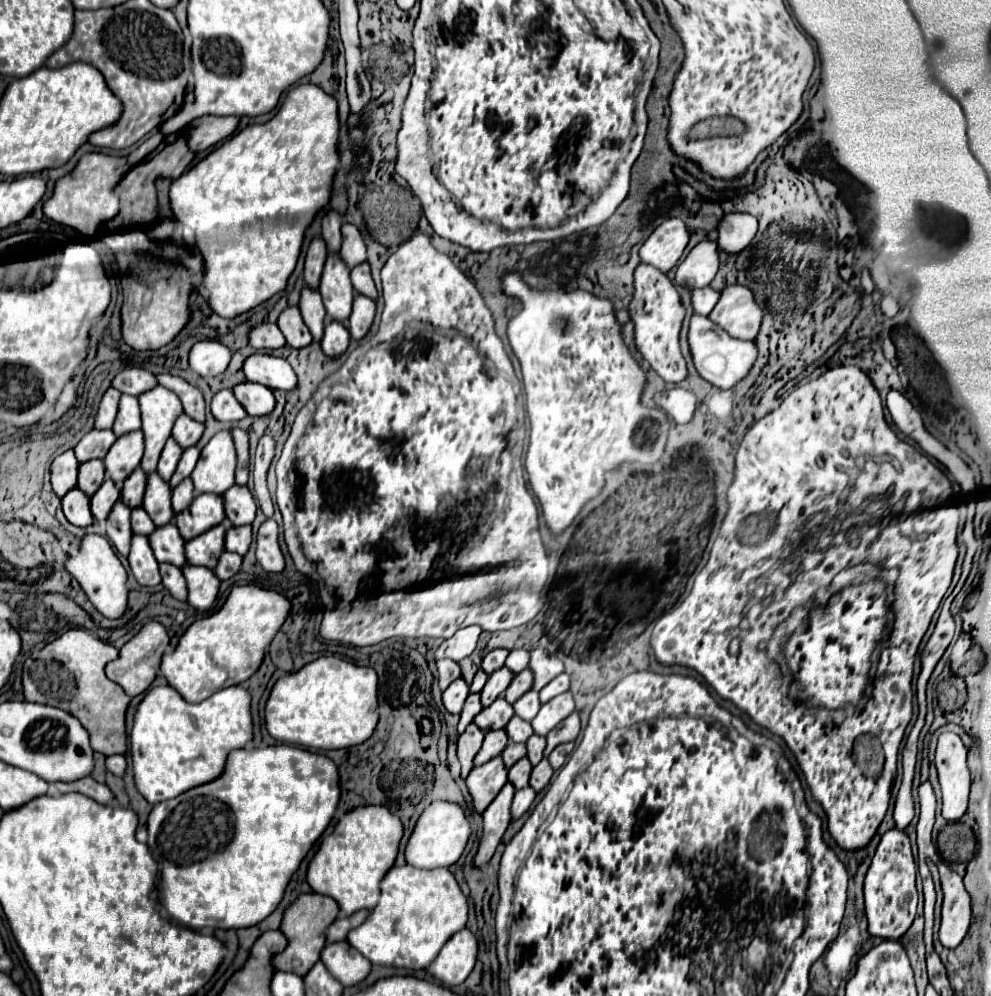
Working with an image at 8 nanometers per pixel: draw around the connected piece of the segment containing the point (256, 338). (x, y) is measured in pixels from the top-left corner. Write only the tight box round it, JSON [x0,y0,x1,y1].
[249,323,287,349]

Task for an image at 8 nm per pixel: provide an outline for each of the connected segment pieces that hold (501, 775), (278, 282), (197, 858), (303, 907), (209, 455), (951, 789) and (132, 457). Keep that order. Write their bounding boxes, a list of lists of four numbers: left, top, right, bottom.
[[467,757,507,813],[169,85,339,317],[149,745,341,929],[273,893,339,975],[191,431,237,495],[935,733,971,821],[105,431,143,487]]

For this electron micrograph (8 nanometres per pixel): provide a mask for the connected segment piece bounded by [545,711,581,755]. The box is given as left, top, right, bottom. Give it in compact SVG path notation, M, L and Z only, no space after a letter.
M573 711L565 721L561 721L561 725L557 725L549 735L547 735L547 749L545 749L545 755L549 751L553 751L557 745L561 743L567 743L567 741L575 741L577 735L581 731L581 719L579 719L579 713Z

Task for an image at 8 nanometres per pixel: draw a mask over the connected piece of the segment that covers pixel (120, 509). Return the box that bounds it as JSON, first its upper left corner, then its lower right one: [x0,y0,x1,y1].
[105,499,133,557]

